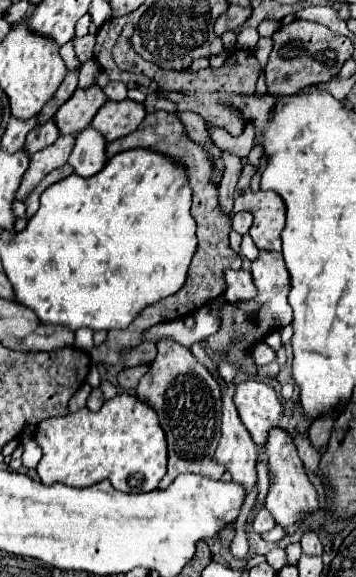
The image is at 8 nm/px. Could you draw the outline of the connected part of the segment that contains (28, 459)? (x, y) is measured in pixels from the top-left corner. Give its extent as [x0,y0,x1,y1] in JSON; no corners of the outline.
[19,435,43,469]

